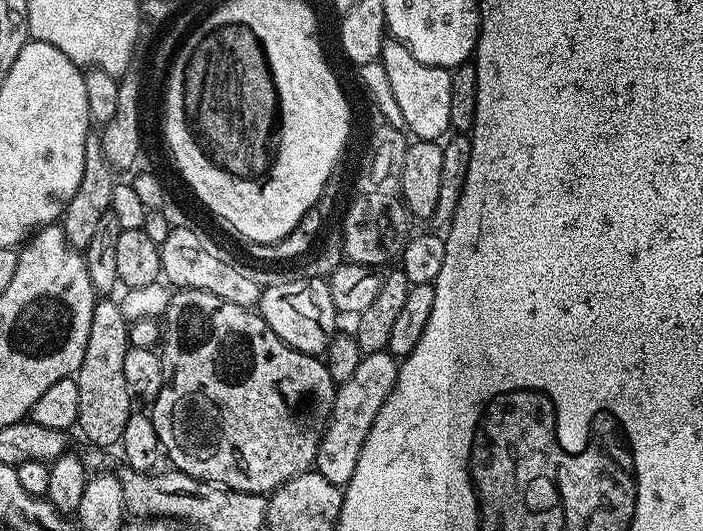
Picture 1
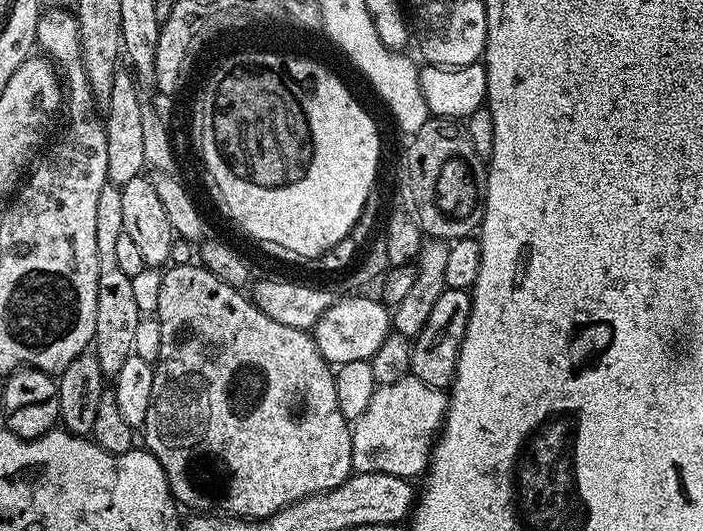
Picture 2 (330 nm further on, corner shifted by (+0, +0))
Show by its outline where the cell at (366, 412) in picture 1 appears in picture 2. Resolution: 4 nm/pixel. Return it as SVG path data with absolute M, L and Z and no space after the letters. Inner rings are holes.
M403 376L394 386L379 386L370 398L366 410L352 428L352 466L356 472L381 472L391 476L413 478L427 469L434 449L434 441L441 431L448 411L448 396L443 391L426 386L417 376Z

